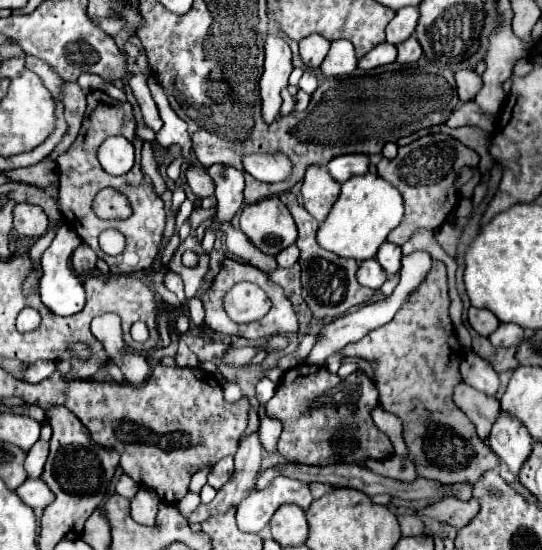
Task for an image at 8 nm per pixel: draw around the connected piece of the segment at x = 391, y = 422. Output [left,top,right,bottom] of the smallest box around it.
[373,406,407,458]

